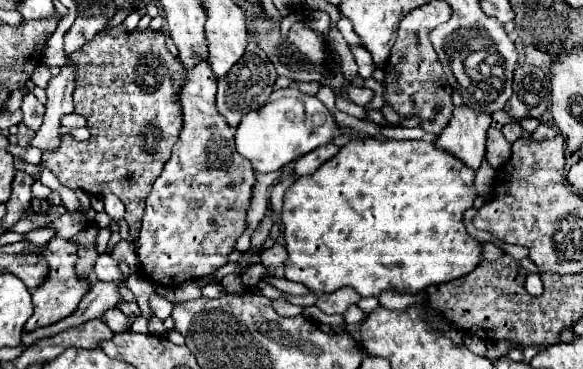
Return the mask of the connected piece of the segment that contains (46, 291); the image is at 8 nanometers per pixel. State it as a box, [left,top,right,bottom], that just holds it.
[26,236,92,330]

